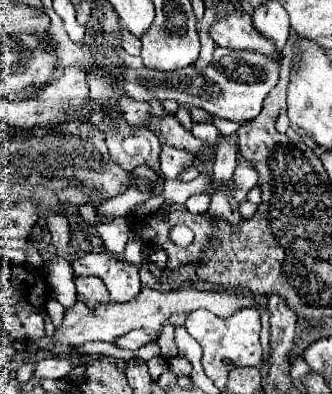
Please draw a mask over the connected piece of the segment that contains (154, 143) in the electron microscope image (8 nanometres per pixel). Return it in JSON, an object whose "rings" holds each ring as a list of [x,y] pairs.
{"rings":[[[93,112],[89,122],[103,132],[109,156],[117,166],[127,172],[133,172],[139,166],[149,166],[157,176],[161,176],[161,142],[155,132],[147,130],[147,124],[131,126],[123,116],[103,116],[103,112]]]}

